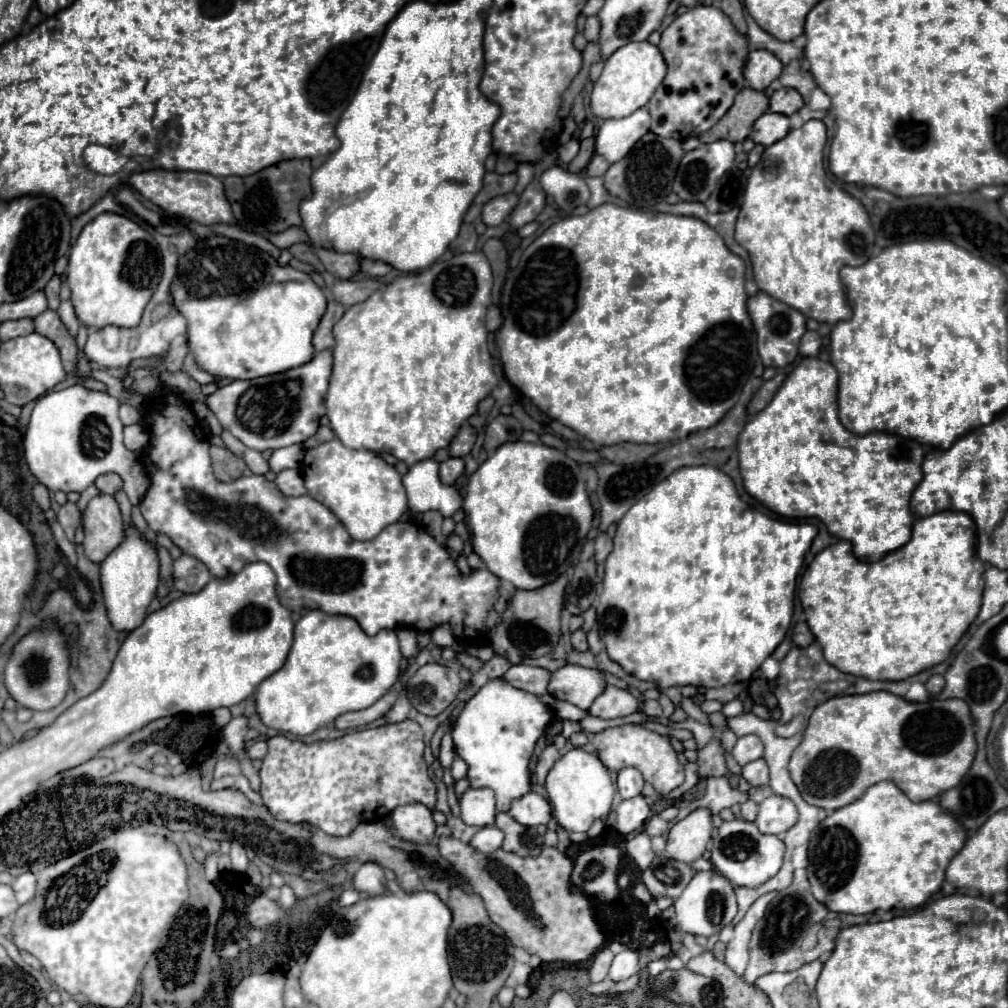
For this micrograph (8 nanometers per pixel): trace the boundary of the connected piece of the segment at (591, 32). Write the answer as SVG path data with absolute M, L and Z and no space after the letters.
M590 16L584 26L584 36L586 36L586 40L592 42L592 40L596 40L598 34L600 34L600 20L596 16Z

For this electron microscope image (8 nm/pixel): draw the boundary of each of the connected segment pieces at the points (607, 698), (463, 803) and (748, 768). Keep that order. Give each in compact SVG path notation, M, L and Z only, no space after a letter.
M606 686L602 696L598 696L588 708L588 712L598 718L622 718L636 710L638 710L638 700L630 692L620 690L616 686Z
M468 788L460 798L460 816L468 826L492 826L496 818L494 792L490 788Z
M758 758L750 764L746 764L742 768L742 776L748 780L750 786L764 786L768 784L768 766L766 766L766 760L764 758Z

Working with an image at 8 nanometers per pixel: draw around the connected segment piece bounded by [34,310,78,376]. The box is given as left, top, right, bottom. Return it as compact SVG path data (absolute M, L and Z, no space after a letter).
M54 310L42 312L38 318L34 318L36 332L50 338L62 356L62 364L68 376L76 376L76 366L78 366L78 346L74 336L68 332L68 328L62 324L60 316Z

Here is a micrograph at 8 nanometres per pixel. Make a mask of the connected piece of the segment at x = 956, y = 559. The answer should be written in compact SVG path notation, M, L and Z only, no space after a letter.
M944 510L944 512L936 512L932 516L926 516L926 518L916 518L910 542L904 544L902 548L894 550L894 552L888 552L878 562L860 562L860 560L856 560L848 540L838 540L838 542L826 546L822 552L818 552L814 556L814 560L806 567L806 572L802 574L800 588L798 588L798 598L802 602L810 630L812 630L812 634L816 636L816 640L820 642L820 646L824 650L824 658L832 666L836 666L838 670L854 674L854 676L862 676L862 678L868 678L868 680L906 680L906 678L910 678L910 676L914 676L922 670L942 662L980 612L982 590L984 590L984 562L978 558L974 542L976 542L976 534L974 534L972 518L966 512Z

